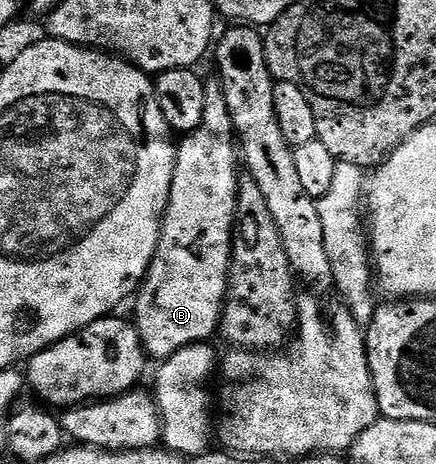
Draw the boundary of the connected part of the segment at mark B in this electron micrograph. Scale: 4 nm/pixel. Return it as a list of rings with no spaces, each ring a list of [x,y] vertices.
[[[212,80],[206,83],[205,92],[205,116],[201,116],[201,124],[192,134],[182,135],[175,152],[175,167],[173,168],[173,184],[171,185],[171,195],[167,201],[167,211],[163,213],[163,227],[159,233],[159,247],[153,256],[151,266],[147,269],[147,276],[143,280],[134,295],[135,318],[133,325],[139,334],[139,339],[143,345],[143,353],[148,359],[159,358],[166,360],[169,356],[176,354],[181,348],[192,346],[198,342],[211,340],[219,330],[219,320],[223,317],[223,301],[227,295],[227,277],[229,276],[229,264],[231,263],[231,229],[235,223],[235,197],[239,191],[239,175],[241,173],[241,154],[237,149],[237,135],[235,125],[231,119],[231,113],[227,107],[227,101],[223,95],[222,85],[218,81]]]

